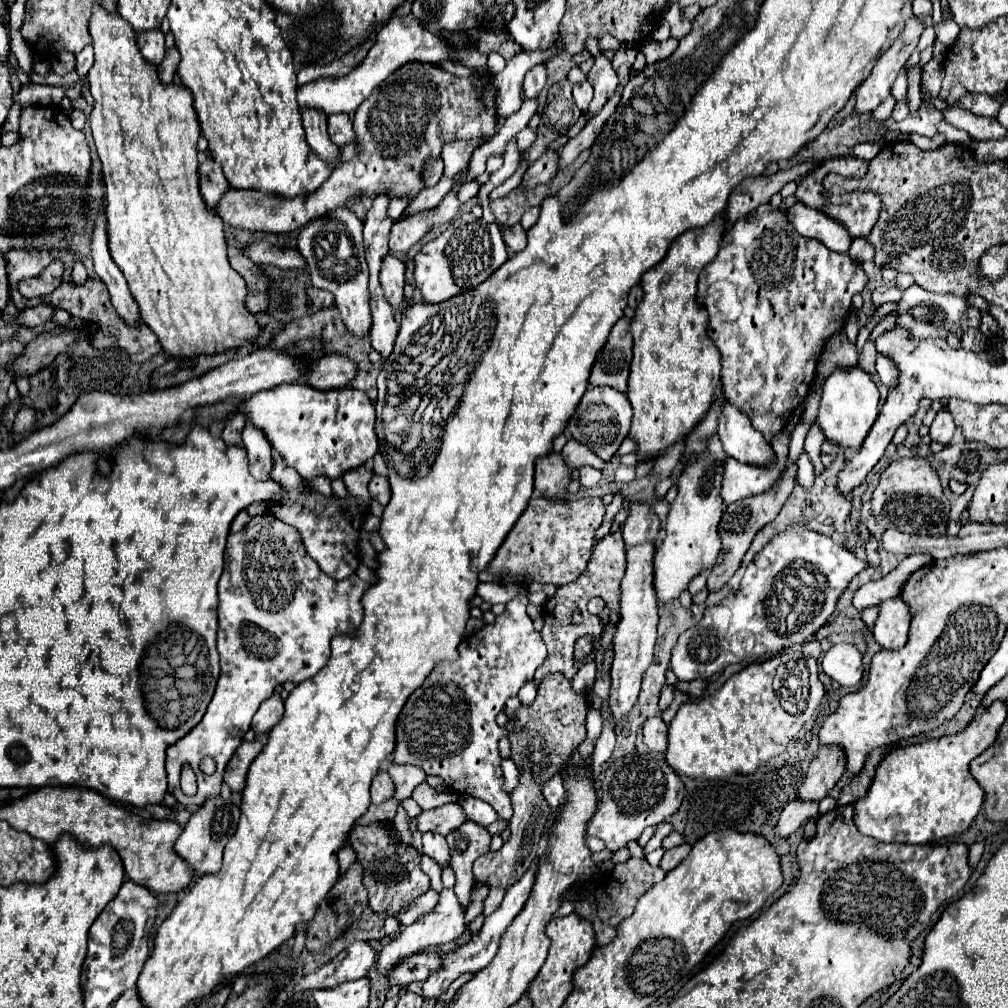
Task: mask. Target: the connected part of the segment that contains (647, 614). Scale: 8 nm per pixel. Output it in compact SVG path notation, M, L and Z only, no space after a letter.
M640 544L634 548L626 548L626 574L622 578L622 596L620 596L620 612L622 620L614 632L614 662L612 662L612 694L610 708L614 720L618 722L622 716L630 712L634 706L642 676L650 666L654 656L656 642L656 624L658 624L658 602L654 596L654 544Z

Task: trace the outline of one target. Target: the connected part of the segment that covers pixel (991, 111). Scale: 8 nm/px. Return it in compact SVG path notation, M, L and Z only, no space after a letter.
M966 94L960 100L960 104L966 106L972 114L984 116L984 118L996 118L998 108L1000 108L1000 104L996 100L992 100L990 96L986 96L986 94Z

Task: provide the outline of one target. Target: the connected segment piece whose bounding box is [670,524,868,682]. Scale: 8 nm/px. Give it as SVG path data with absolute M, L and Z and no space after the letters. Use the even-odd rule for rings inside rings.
M790 524L754 556L752 566L746 568L738 592L724 598L720 604L707 608L702 620L678 638L676 646L672 648L670 670L680 682L692 682L696 678L720 674L728 664L736 664L744 658L764 656L770 650L780 650L786 646L790 636L802 636L802 640L808 642L814 632L818 632L834 614L836 602L850 580L864 568L868 568L868 562L856 558L832 538L806 528L806 524ZM790 568L814 568L818 576L826 576L826 580L822 580L822 612L818 612L818 616L814 616L814 620L810 620L802 632L778 632L778 628L774 628L774 620L770 620L770 608L766 608L766 600L774 596L778 576L786 576Z

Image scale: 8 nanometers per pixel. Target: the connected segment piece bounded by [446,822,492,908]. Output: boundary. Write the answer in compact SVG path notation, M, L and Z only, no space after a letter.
M466 822L446 836L446 842L450 846L450 854L452 854L450 866L456 872L454 892L456 892L458 900L462 900L464 908L468 908L470 890L474 886L472 864L478 856L488 852L490 840L492 840L492 836L488 834L488 830L474 824L474 822Z

